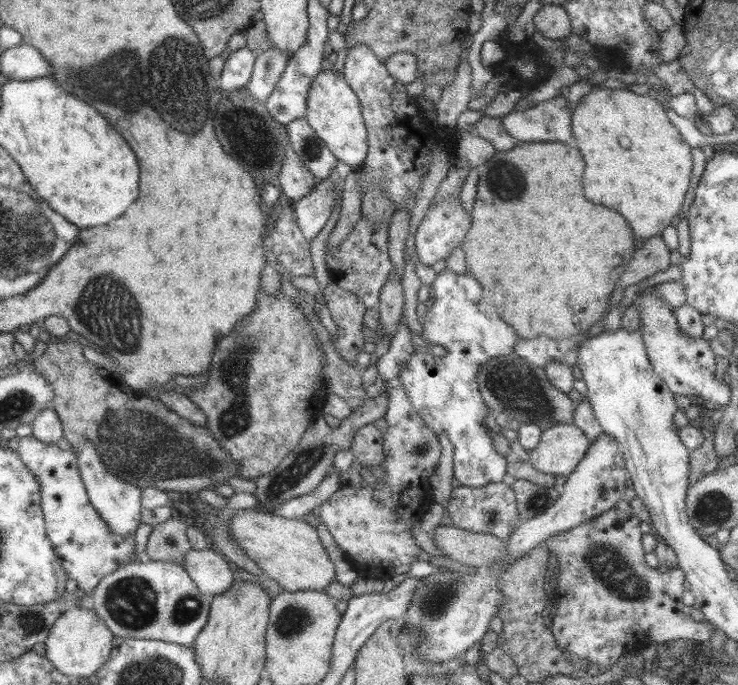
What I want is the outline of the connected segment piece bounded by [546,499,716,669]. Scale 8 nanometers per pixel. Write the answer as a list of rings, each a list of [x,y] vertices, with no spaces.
[[[625,499],[600,514],[571,530],[553,535],[546,541],[549,556],[554,552],[558,557],[558,576],[554,582],[554,601],[558,611],[553,616],[551,632],[557,646],[566,652],[579,656],[580,663],[593,662],[594,669],[612,666],[620,656],[643,648],[648,644],[671,643],[678,639],[706,642],[713,637],[716,628],[710,621],[694,621],[690,615],[682,613],[685,592],[684,573],[677,567],[670,572],[661,572],[652,568],[644,558],[640,518],[634,508]]]

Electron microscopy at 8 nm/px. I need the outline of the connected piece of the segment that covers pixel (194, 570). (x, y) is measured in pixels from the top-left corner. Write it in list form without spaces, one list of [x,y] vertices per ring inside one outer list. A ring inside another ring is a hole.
[[[212,547],[188,550],[184,567],[200,592],[212,597],[228,592],[236,580],[233,565]]]

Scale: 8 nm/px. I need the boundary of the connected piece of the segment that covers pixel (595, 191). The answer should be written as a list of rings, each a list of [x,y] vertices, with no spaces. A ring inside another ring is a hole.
[[[605,86],[592,90],[574,108],[572,130],[586,162],[584,194],[588,196],[588,200],[620,212],[637,238],[647,239],[664,232],[664,229],[670,226],[672,218],[681,212],[684,196],[691,188],[692,155],[691,146],[681,137],[654,93],[640,95],[628,89]],[[620,136],[629,138],[632,146],[622,148]]]

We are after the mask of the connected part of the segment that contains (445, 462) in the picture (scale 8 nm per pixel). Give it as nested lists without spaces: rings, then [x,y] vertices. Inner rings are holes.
[[[442,430],[438,432],[437,437],[441,445],[441,456],[435,475],[430,477],[430,486],[433,490],[434,503],[444,507],[443,520],[446,521],[449,518],[446,508],[453,489],[454,445]]]

